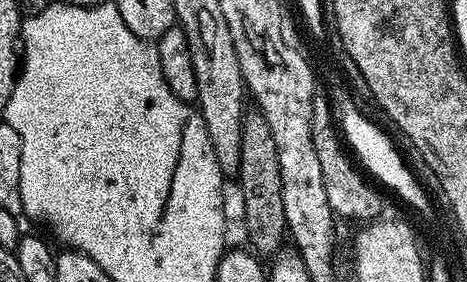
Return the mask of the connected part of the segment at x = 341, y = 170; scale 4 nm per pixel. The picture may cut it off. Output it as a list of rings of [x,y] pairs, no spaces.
[[[318,94],[312,107],[312,133],[314,134],[314,150],[318,150],[318,162],[322,165],[322,182],[326,182],[326,198],[330,198],[330,206],[337,217],[345,216],[348,220],[372,222],[381,215],[384,200],[364,181],[365,173],[354,163],[353,157],[346,151],[333,113],[328,113],[330,104],[324,101],[324,96]]]

